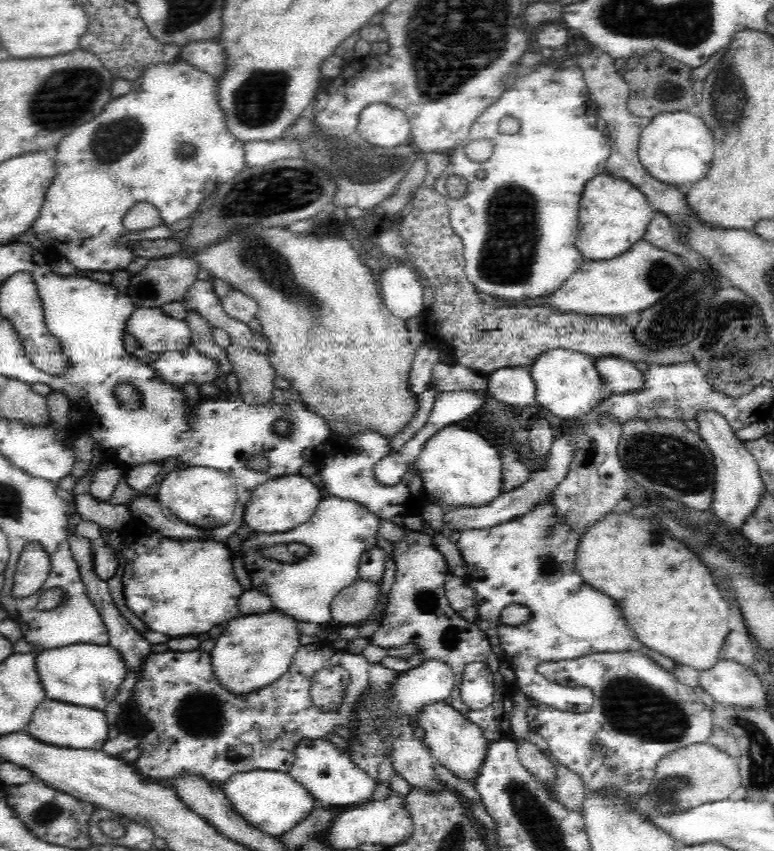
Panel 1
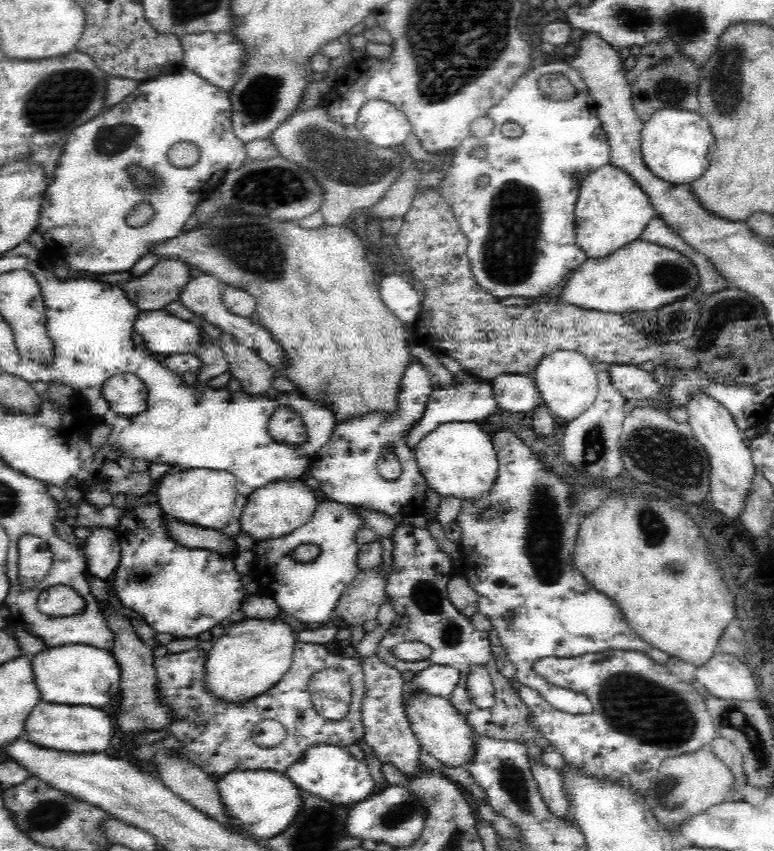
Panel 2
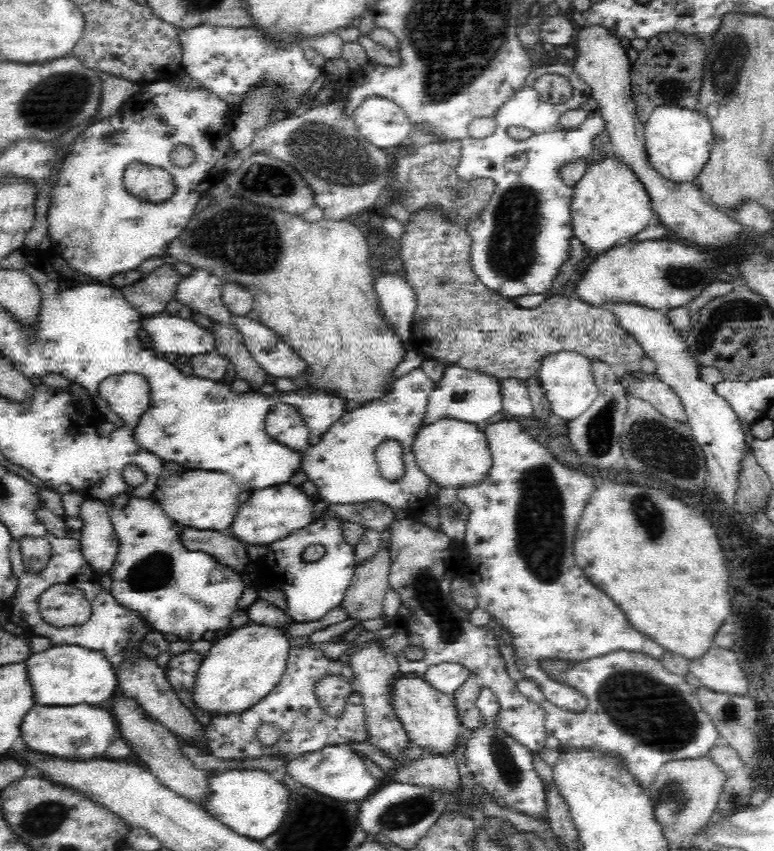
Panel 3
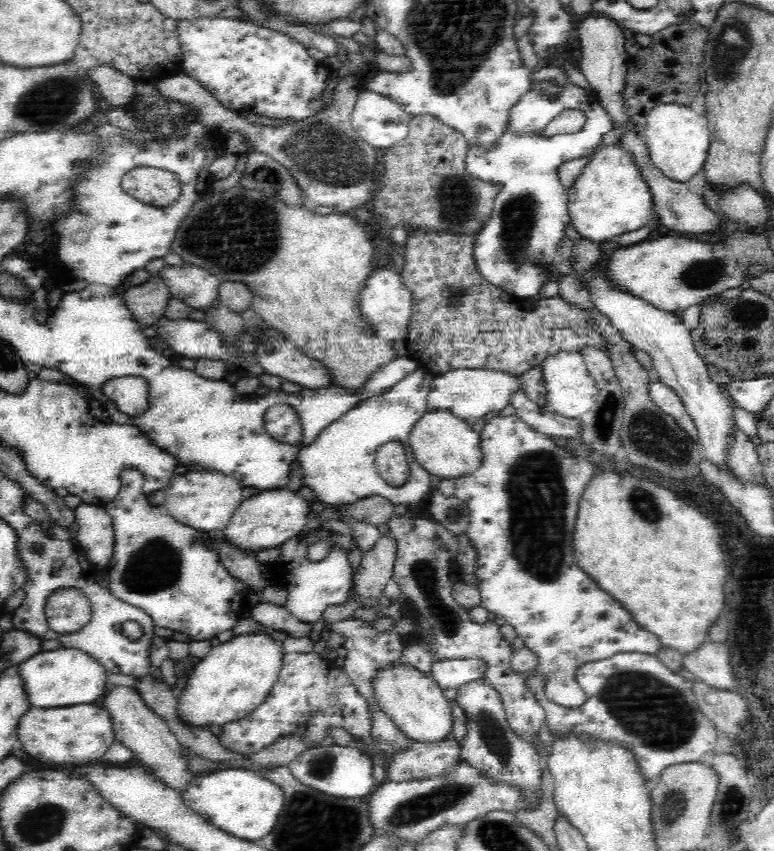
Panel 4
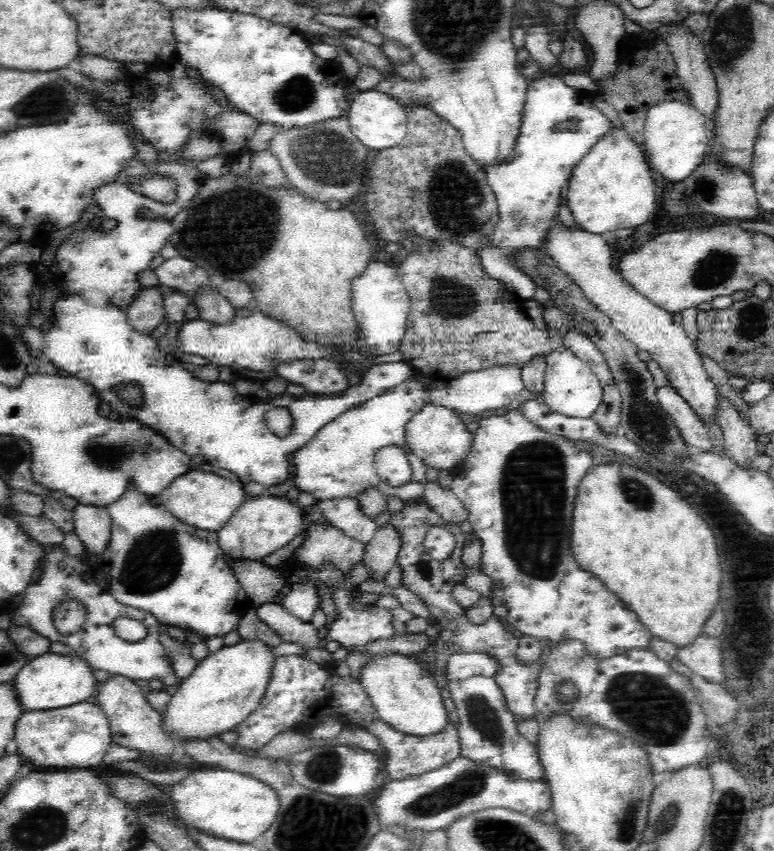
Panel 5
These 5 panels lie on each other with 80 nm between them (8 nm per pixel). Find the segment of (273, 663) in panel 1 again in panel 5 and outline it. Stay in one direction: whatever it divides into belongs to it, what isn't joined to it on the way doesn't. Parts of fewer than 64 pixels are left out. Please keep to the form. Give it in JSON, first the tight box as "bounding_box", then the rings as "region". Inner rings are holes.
{"bounding_box":[159,640,274,747],"region":[[[240,640],[210,653],[178,684],[165,710],[159,712],[163,733],[179,747],[182,742],[206,742],[218,738],[218,734],[234,731],[261,703],[270,683],[269,672],[274,659],[272,651],[258,641]]]}

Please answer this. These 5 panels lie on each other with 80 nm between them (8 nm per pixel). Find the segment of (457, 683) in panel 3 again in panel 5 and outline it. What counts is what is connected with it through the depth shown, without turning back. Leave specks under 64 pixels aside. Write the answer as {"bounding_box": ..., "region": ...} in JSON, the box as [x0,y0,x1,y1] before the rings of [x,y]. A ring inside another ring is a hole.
{"bounding_box":[446,651,500,679],"region":[[[484,651],[454,652],[446,664],[446,679],[494,677],[500,668],[500,661]]]}

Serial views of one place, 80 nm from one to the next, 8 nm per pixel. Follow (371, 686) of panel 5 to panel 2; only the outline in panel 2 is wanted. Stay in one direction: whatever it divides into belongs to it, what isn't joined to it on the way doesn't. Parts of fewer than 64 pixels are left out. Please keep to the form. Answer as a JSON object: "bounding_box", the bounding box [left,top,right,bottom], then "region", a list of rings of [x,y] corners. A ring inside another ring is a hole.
{"bounding_box":[404,683,473,767],"region":[[[404,683],[404,715],[409,729],[418,741],[421,751],[434,756],[448,767],[462,767],[473,757],[472,730],[464,718],[452,705],[450,699],[442,695],[432,695],[422,689],[409,690],[409,683]]]}

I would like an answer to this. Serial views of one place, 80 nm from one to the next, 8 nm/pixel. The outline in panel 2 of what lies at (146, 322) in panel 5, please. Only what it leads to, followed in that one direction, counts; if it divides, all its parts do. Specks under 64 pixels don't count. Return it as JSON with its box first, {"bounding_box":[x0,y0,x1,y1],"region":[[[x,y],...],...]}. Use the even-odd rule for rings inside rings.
{"bounding_box":[122,259,190,312],"region":[[[161,259],[148,272],[132,278],[122,289],[138,310],[154,312],[178,301],[180,289],[190,278],[188,265],[174,259]]]}

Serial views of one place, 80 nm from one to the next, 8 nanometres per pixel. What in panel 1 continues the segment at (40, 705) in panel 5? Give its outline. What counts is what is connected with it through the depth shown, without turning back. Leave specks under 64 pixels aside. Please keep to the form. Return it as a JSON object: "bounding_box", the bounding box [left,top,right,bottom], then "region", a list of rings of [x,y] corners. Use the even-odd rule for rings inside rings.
{"bounding_box":[35,644,127,711],"region":[[[90,644],[62,646],[36,652],[35,665],[45,698],[102,711],[118,696],[120,684],[124,684],[127,672],[117,650],[110,646]]]}

